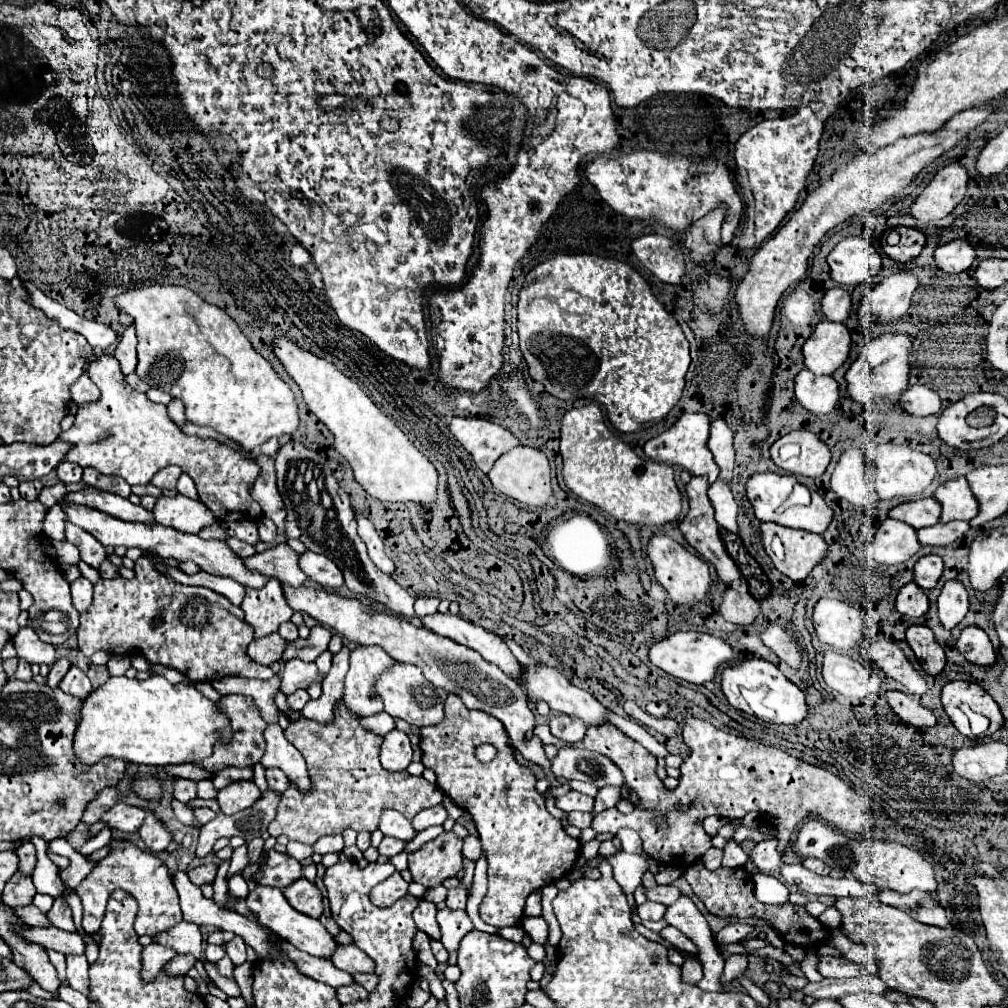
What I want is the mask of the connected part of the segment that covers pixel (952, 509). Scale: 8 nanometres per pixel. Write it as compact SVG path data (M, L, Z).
M956 477L952 481L942 483L934 497L942 503L942 517L940 521L954 521L954 519L962 519L962 521L970 521L976 517L978 513L978 499L974 497L966 477Z

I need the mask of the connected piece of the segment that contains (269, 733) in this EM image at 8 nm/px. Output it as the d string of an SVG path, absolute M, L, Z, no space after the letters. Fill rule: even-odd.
M270 723L264 731L264 739L266 739L266 753L260 759L260 763L266 769L268 767L282 769L288 775L288 779L300 787L300 791L308 791L310 779L306 771L306 761L302 753L284 739L282 727L278 723Z

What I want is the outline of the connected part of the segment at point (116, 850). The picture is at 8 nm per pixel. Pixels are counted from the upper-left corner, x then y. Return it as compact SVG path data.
M110 841L110 855L104 857L96 869L78 885L76 893L82 899L84 905L84 919L82 919L82 927L86 933L98 933L100 923L104 919L106 905L110 895L116 889L124 889L128 891L136 903L138 903L138 913L136 913L136 921L134 921L134 929L138 935L156 935L162 931L172 929L176 923L182 921L182 911L178 905L178 893L172 885L172 875L168 873L166 865L150 855L144 849L138 849L126 841Z

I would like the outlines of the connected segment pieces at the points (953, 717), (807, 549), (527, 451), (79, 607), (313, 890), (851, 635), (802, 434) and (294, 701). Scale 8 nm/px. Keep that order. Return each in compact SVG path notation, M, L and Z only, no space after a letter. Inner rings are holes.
M950 681L944 689L942 689L942 705L944 705L944 711L948 713L948 717L950 717L950 721L954 723L954 727L962 733L962 735L966 735L966 737L970 737L970 739L974 739L972 737L972 733L970 733L970 725L968 725L968 719L966 719L966 715L960 711L960 705L962 703L966 703L966 705L970 705L972 707L972 711L974 713L982 713L982 715L986 715L988 719L990 719L990 727L988 727L988 735L992 735L992 733L996 733L1000 727L1002 727L1002 723L1004 723L1004 719L1002 719L1002 713L1000 713L1000 707L998 707L998 703L978 685L978 683L968 683L968 681Z
M762 523L762 543L774 567L794 581L804 581L810 571L828 555L828 543L822 535L782 527L778 523ZM778 537L784 545L784 557L772 551L772 539Z
M518 445L510 453L502 455L492 471L488 473L496 491L504 493L510 499L516 499L530 507L544 507L552 499L552 485L550 485L550 463L548 457L540 449Z
M78 577L72 583L72 605L78 613L84 613L92 605L92 583L84 577Z
M302 877L302 879L294 881L294 885L288 885L282 891L284 891L284 897L288 899L288 903L296 911L300 911L308 917L316 917L316 919L322 915L322 893L308 879Z
M820 599L812 619L818 639L836 649L854 649L864 637L860 611L844 601Z
M800 429L782 435L770 447L770 457L792 475L820 477L830 463L830 449L816 433Z
M294 691L292 695L288 695L288 705L292 707L292 709L302 709L306 703L310 701L310 695L308 695L308 691Z

